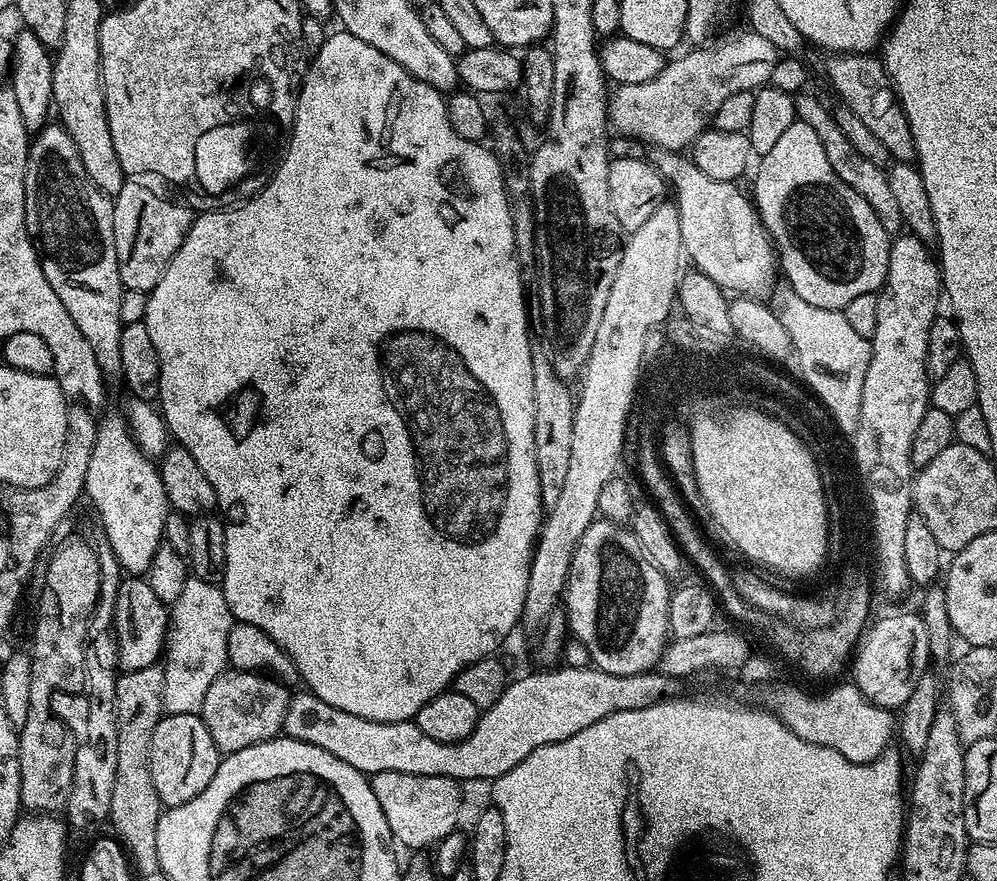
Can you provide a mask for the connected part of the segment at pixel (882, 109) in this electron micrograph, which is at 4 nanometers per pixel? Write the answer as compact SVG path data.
M835 53L826 58L828 60L824 70L833 90L841 98L843 107L850 109L861 119L866 130L877 136L882 146L892 155L893 161L915 161L916 147L910 134L910 126L906 122L906 114L895 91L887 85L880 85L886 84L888 79L883 61L879 57L874 57L869 53Z

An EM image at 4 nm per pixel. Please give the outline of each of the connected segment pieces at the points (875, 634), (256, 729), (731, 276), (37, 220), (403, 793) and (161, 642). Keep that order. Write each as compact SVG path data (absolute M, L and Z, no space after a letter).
M896 612L881 620L873 619L864 629L850 661L850 680L874 706L898 710L910 698L918 678L929 671L930 661L930 637L921 613Z
M225 670L210 683L198 715L210 730L216 749L227 754L281 735L289 699L289 689L267 674Z
M664 152L661 157L659 171L670 181L671 191L672 188L676 191L674 203L678 210L678 222L684 243L682 252L687 259L689 256L696 263L693 264L695 271L706 274L721 290L729 293L747 294L753 298L764 294L760 292L766 291L771 286L772 279L778 276L778 257L749 193L747 196L739 188L739 183L718 182L714 178L706 178L706 174L702 174L702 170L698 170L690 162L680 164L681 157L677 153Z
M49 122L31 137L24 167L26 186L26 230L34 238L46 282L70 310L78 330L98 358L105 377L120 376L122 353L118 351L121 322L118 305L125 287L118 274L118 254L114 250L113 197L107 196L86 174L82 158L59 123Z
M398 770L373 772L370 779L374 798L378 798L382 814L386 814L388 831L395 843L397 840L408 848L416 848L412 850L428 850L446 838L446 834L457 831L461 788L457 781L426 774L402 774Z
M132 574L121 579L116 595L116 613L112 625L116 628L119 667L125 672L140 670L157 663L165 651L169 628L169 609L150 590L147 579Z

